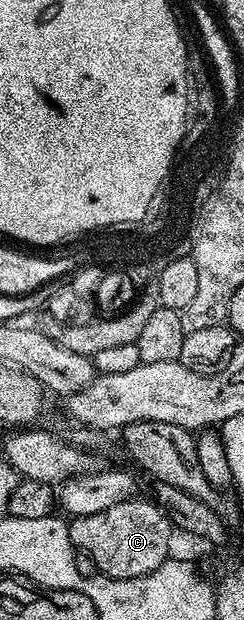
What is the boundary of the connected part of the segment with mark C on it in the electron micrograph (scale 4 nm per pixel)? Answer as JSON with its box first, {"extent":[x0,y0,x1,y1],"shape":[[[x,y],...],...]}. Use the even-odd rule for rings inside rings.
{"extent":[68,498,171,580],"shape":[[[134,498],[119,502],[119,506],[111,506],[111,510],[99,510],[99,514],[74,516],[68,521],[69,541],[77,552],[87,554],[95,562],[97,572],[102,576],[110,576],[116,580],[123,578],[139,578],[143,574],[151,574],[163,561],[170,559],[169,528],[171,521],[152,499]]]}

